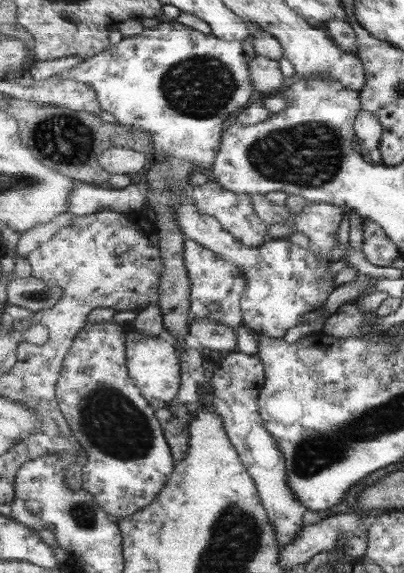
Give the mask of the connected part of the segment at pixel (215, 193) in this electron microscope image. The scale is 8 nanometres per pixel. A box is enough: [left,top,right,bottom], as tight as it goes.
[190,181,269,247]

